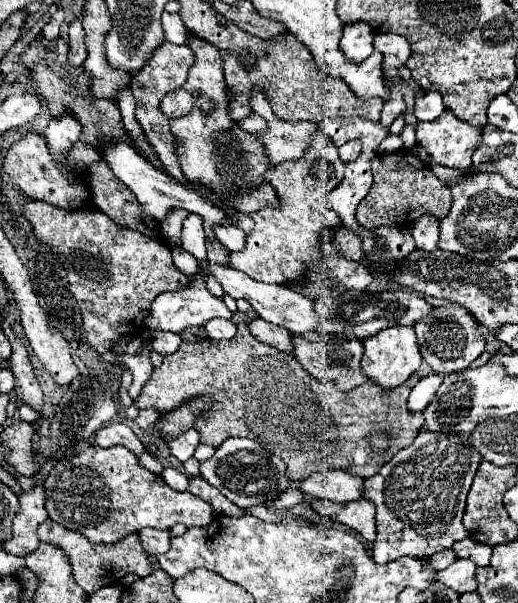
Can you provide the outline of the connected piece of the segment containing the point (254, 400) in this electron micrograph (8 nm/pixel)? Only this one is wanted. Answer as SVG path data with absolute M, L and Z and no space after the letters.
M238 323L238 333L228 341L216 341L210 337L196 343L184 341L176 353L166 355L164 363L152 371L152 377L144 385L140 397L134 399L134 405L138 409L156 407L156 411L164 417L194 397L210 397L212 401L208 415L200 415L194 421L194 429L200 433L200 443L218 447L230 437L256 439L266 451L280 455L280 459L286 463L286 477L290 481L300 481L316 471L326 469L344 469L352 475L368 477L388 463L388 459L392 459L400 447L412 443L422 429L422 413L412 413L406 409L408 393L418 381L420 377L412 375L400 387L388 391L376 387L372 381L366 381L348 393L340 393L334 389L334 383L312 379L312 375L308 375L290 353L276 351L274 347L260 343L252 337L244 323Z

